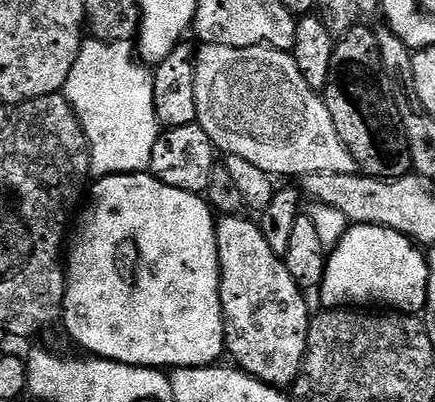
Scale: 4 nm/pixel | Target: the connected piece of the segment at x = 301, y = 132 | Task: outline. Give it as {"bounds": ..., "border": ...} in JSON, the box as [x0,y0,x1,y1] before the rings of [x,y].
{"bounds":[194,44,357,179],"border":[[[201,44],[196,55],[194,99],[196,124],[210,135],[221,154],[246,159],[246,163],[254,163],[254,167],[277,178],[302,179],[311,173],[357,172],[356,160],[339,137],[323,96],[302,79],[295,56],[287,49],[272,49],[269,45],[222,47]]]}

